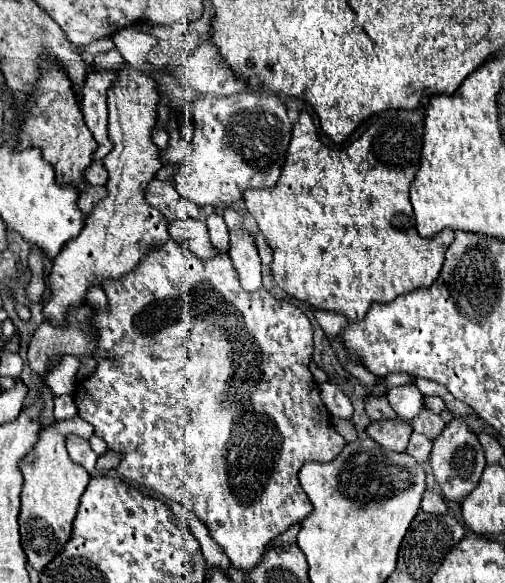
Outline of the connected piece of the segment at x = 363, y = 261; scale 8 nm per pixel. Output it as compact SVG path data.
M300 113L278 185L268 191L248 189L248 193L244 193L244 205L258 221L258 227L272 249L274 261L270 267L274 281L282 291L308 303L312 309L340 313L356 323L364 319L372 303L390 303L398 295L430 287L438 279L444 253L452 245L454 233L444 229L444 233L428 241L416 233L408 189L420 165L422 135L422 123L414 125L408 119L388 115L388 129L378 129L378 135L374 131L374 139L372 127L366 127L358 141L354 139L352 143L346 143L346 147L330 147L318 139L312 117Z

